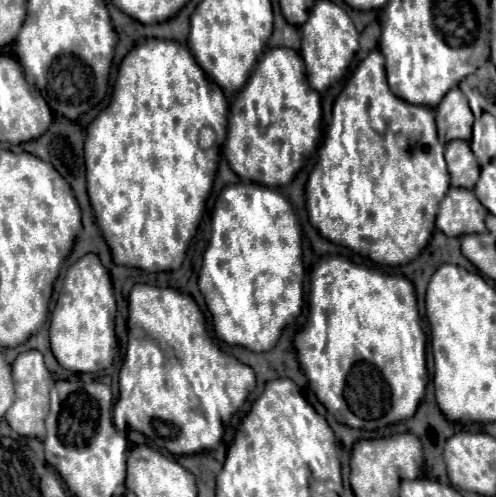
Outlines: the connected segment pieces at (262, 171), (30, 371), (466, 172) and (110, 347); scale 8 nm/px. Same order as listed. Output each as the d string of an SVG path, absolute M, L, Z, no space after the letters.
M272 48L258 60L248 84L230 106L228 138L222 152L230 168L242 180L280 188L292 182L296 172L316 150L320 122L320 96L308 84L304 60L292 48Z
M28 350L20 354L12 364L12 378L16 384L16 402L6 412L6 422L20 436L34 436L38 440L44 440L44 432L46 432L44 418L48 416L48 408L50 408L48 390L52 386L52 376L44 366L42 354L38 350Z
M454 140L452 144L446 144L446 164L452 178L452 186L468 190L476 186L480 176L480 166L466 140Z
M86 252L84 258L68 268L50 318L50 342L58 364L70 372L100 372L110 368L118 350L115 314L116 300L111 276L94 252Z

